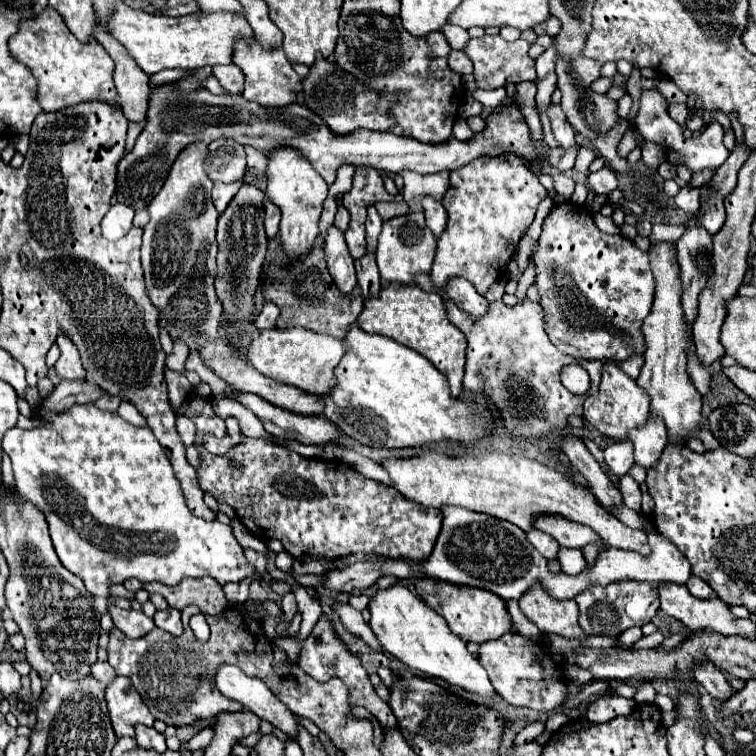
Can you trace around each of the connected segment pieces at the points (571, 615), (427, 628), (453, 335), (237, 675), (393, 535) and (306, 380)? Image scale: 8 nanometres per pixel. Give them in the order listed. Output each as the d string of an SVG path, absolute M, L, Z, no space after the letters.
M540 582L522 594L520 610L544 632L554 632L564 638L586 636L582 628L578 628L578 606L574 600L556 600Z
M394 584L386 590L378 590L370 602L368 610L372 614L370 628L376 634L382 648L386 648L392 656L402 660L410 668L420 668L430 676L438 676L448 684L462 686L464 690L478 692L480 696L492 696L494 688L488 680L486 670L480 662L466 650L466 644L454 636L446 624L446 620L436 614L426 602L414 596L406 586Z
M388 284L380 290L376 298L364 300L364 310L358 316L358 326L368 334L382 334L402 346L416 350L448 376L450 390L454 396L462 394L466 336L454 324L450 324L440 294L424 292L416 284Z
M222 664L216 674L216 688L224 696L244 704L246 710L268 720L274 728L280 728L292 740L298 738L300 724L296 716L266 688L262 680L246 676L238 666Z
M190 392L176 414L190 418L196 424L196 450L200 454L200 468L198 480L204 492L212 492L218 502L226 502L234 508L240 522L262 542L268 538L276 538L282 542L284 550L296 560L338 560L350 556L354 552L376 552L382 556L402 556L410 560L426 560L436 544L440 526L442 526L442 512L438 508L426 508L406 500L402 494L394 492L376 480L370 480L350 468L340 460L318 460L318 458L304 458L288 448L264 442L242 438L240 444L228 450L226 456L212 456L202 446L204 434L222 436L222 428L226 428L224 420L214 414L212 408L214 398L202 398L196 392Z
M288 328L288 330L260 330L260 338L250 344L248 360L250 364L284 384L292 384L310 394L328 394L336 386L334 368L346 354L346 344L334 336L318 334L308 328Z

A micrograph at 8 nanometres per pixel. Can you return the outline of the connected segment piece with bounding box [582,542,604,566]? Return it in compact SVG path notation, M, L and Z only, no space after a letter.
M596 542L586 544L586 548L582 548L582 554L584 554L586 566L588 566L588 564L594 564L594 562L598 560L598 556L600 556L600 552L602 552L602 550L604 550L604 548L602 548L600 544L596 544Z

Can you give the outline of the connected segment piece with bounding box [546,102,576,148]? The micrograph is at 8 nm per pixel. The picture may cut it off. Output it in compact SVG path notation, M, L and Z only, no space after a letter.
M550 102L548 104L548 118L550 118L550 124L552 124L552 132L556 136L556 140L560 142L562 148L570 148L576 144L576 134L574 134L574 128L568 124L560 104L554 104Z

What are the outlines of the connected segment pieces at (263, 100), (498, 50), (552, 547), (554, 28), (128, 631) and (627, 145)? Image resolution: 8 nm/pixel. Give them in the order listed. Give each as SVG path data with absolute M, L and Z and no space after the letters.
M258 40L242 42L236 48L234 64L246 76L246 86L244 86L244 92L242 92L242 96L246 100L254 100L254 102L260 102L260 104L266 104L266 106L286 106L286 104L296 102L298 94L302 92L300 76L294 72L292 64L286 60L282 48L272 50L272 52L264 52L260 48Z
M500 36L472 38L464 52L474 62L476 86L482 90L492 90L492 88L500 88L500 86L508 86L508 84L520 84L524 80L536 80L534 60L528 56L528 48L530 48L530 44L520 38L516 42L506 42Z
M532 528L530 532L526 532L528 536L528 542L546 558L546 560L554 560L556 558L556 552L558 552L558 542L550 536L550 534L544 534L536 528Z
M550 16L546 22L538 24L538 26L534 28L534 32L536 32L536 34L548 34L548 36L554 38L554 36L560 32L560 24L558 24L558 20L554 20L554 16Z
M114 604L108 606L108 614L112 616L112 622L118 630L122 630L130 638L140 638L146 636L154 628L154 620L148 618L144 612L136 610L122 610Z
M629 129L624 134L621 144L617 147L617 152L622 158L626 158L627 155L638 145L638 143L642 142L642 137L636 132L634 129Z

